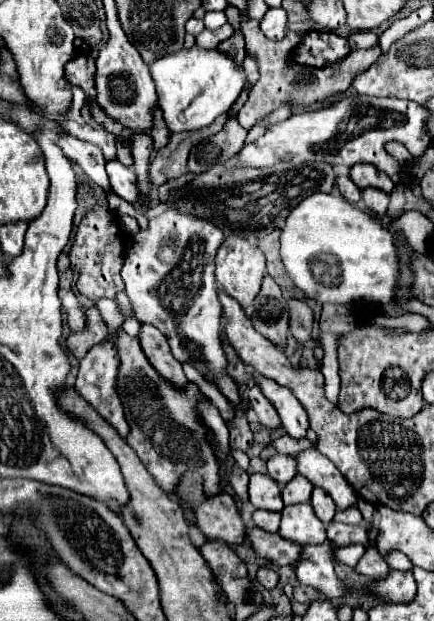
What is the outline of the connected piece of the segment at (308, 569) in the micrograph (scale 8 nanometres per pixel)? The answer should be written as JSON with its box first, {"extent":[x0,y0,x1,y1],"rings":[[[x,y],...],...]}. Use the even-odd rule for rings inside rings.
{"extent":[295,542,349,600],"rings":[[[329,542],[317,546],[305,546],[301,562],[295,566],[295,572],[301,584],[317,588],[329,600],[337,600],[349,594],[349,588],[333,572],[331,550],[333,548]]]}

